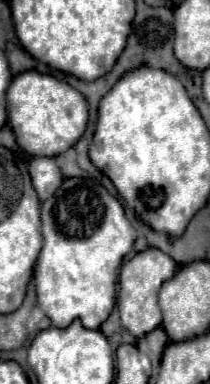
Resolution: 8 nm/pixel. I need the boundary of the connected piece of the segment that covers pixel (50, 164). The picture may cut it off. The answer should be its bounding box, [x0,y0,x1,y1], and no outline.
[30,158,64,202]

